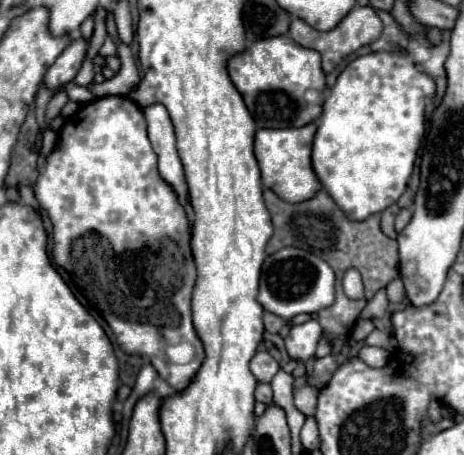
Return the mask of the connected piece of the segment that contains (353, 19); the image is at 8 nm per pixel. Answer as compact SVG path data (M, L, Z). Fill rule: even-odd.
M357 6L339 22L337 28L333 28L329 32L317 32L309 24L305 24L303 20L293 20L291 28L289 28L289 34L297 44L301 44L305 48L311 48L311 50L317 50L321 54L321 58L323 58L323 70L329 74L345 56L349 56L351 52L359 50L361 46L371 44L373 40L377 40L381 30L383 30L383 24L381 24L379 16L375 14L375 10L369 8L369 6L365 6L365 8Z

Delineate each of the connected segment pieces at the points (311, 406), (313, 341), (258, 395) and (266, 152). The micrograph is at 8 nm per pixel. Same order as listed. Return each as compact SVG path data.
M303 386L295 392L295 406L299 412L303 412L307 418L315 416L315 406L317 406L317 390L311 386Z
M309 320L305 324L293 326L289 336L285 338L285 348L287 348L289 358L301 360L301 362L311 360L315 356L321 334L323 334L323 330L317 320Z
M257 384L257 390L255 390L255 400L257 402L263 402L263 404L271 404L271 398L273 398L273 392L271 392L271 386L269 384Z
M311 122L301 128L261 128L255 134L255 156L261 168L261 180L267 188L277 192L277 196L285 202L301 202L313 198L321 190L321 182L311 166L311 148L317 132L317 124Z

